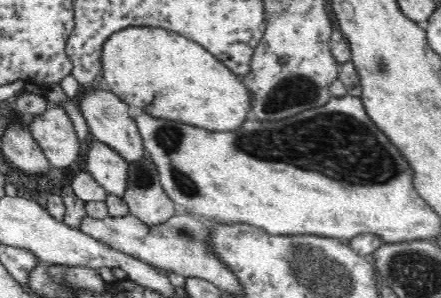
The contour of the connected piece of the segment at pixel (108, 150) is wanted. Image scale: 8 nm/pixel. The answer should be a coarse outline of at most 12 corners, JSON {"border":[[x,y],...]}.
{"border":[[94,137],[83,167],[123,198],[127,162]]}

